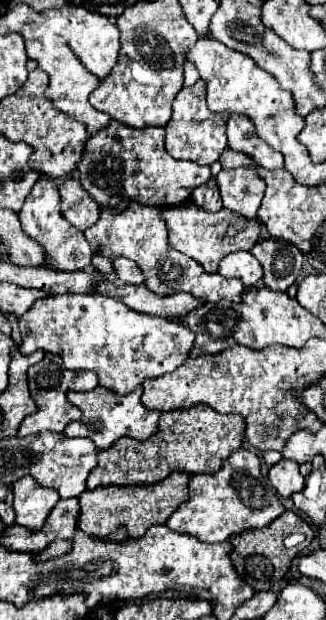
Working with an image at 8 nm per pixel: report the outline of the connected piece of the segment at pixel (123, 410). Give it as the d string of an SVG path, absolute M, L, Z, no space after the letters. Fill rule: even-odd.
M97 386L89 392L69 392L67 400L83 412L83 418L77 420L77 422L71 422L65 430L65 434L67 436L91 438L99 450L107 450L111 444L115 444L123 436L129 436L129 438L135 438L135 440L151 438L157 430L159 412L157 410L147 410L141 404L141 394L143 394L143 386L137 386L131 394L125 394L125 396L109 392L103 386Z

